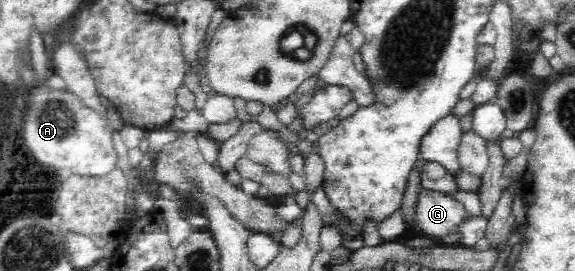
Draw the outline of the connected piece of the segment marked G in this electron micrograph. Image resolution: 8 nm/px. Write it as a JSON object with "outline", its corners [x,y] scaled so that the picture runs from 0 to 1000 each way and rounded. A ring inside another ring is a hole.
{"outline":[[[734,697],[718,764],[720,838],[717,845],[732,860],[732,875],[765,886],[770,871],[798,860],[798,834],[814,804],[803,745],[786,734],[786,723],[767,705]]]}

